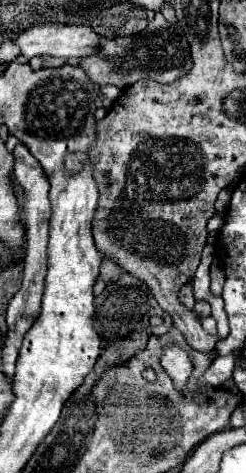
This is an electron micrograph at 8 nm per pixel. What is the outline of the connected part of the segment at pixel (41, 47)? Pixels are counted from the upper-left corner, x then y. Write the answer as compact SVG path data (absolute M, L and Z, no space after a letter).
M37 25L23 31L17 45L27 59L37 55L83 59L99 51L97 33L87 25Z

